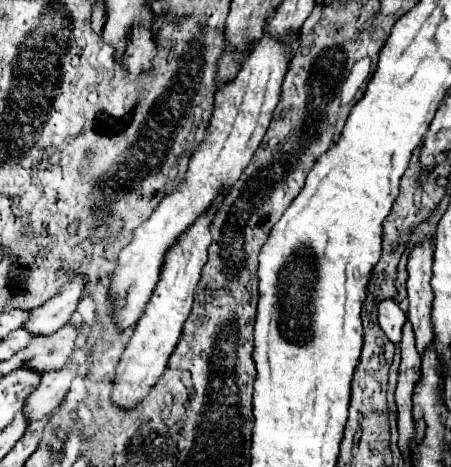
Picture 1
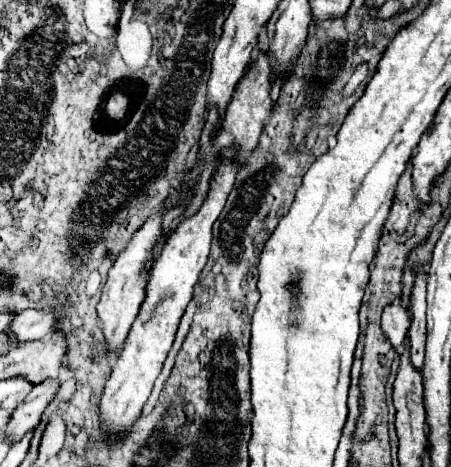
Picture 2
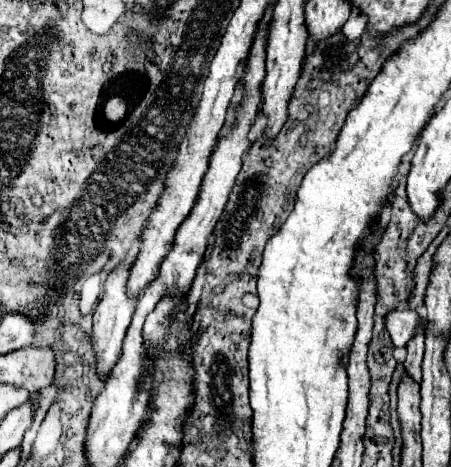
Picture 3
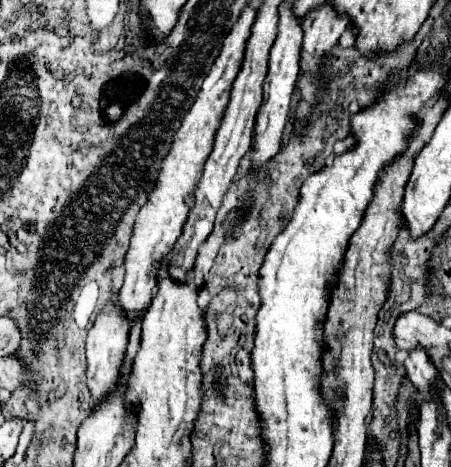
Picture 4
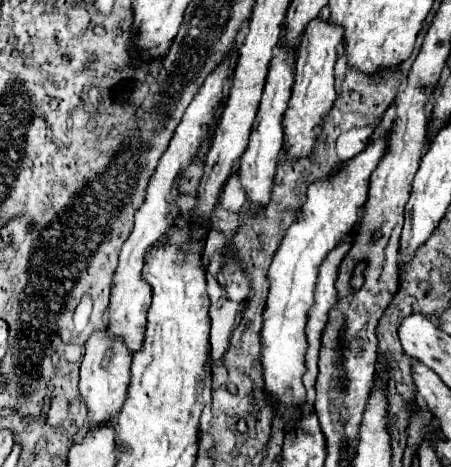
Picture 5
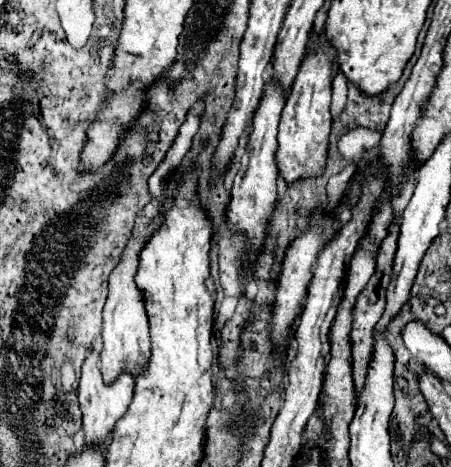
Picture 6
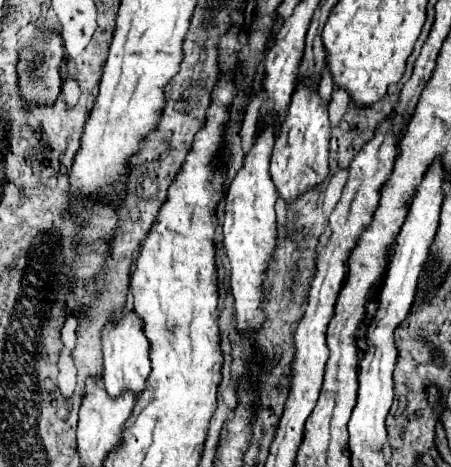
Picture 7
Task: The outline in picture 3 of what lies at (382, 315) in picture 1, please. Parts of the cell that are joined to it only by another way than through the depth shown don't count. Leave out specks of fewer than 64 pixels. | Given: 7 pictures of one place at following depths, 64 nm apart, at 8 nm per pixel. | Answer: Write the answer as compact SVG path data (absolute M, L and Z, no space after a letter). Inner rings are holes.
M404 308L404 310L394 310L386 316L386 330L390 332L390 338L394 346L406 346L412 336L416 336L418 328L426 328L428 320L420 318L418 312Z

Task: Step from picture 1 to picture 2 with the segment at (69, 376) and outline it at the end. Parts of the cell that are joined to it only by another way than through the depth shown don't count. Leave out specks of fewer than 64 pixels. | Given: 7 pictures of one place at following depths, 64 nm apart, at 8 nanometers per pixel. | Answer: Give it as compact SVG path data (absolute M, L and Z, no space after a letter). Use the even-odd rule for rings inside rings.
M46 380L44 384L38 384L32 388L32 392L26 396L26 400L12 412L12 422L6 428L6 436L10 436L12 442L18 442L28 430L38 426L40 414L52 400L52 396L58 390L56 380Z

